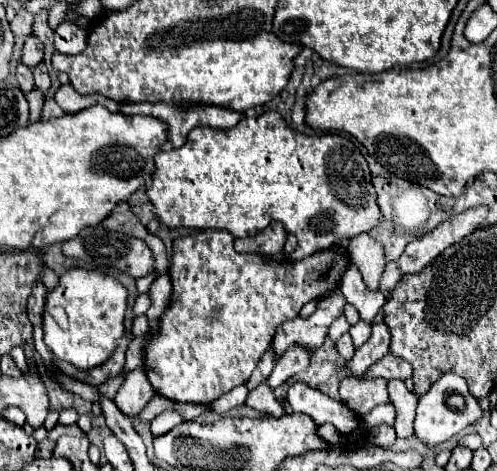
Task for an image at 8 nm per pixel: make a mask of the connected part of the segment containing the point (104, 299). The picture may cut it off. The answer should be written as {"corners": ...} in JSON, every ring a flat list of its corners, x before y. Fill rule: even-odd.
{"corners":[[71,267,59,277,59,285,47,293,45,297,45,313,43,313,43,331,45,331,45,345,51,353,71,363,77,369,93,369,99,367,113,355,117,349,119,339,125,335,125,311,127,311,127,289,109,275,97,273,85,267]]}

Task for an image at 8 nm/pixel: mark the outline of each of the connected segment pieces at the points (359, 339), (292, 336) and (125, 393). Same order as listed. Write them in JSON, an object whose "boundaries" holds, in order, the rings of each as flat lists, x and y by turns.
{"boundaries":[[[359,321,359,323,355,323,355,325,349,329,349,335,353,337,353,345,355,345,355,347,361,347,361,345,369,339,369,335,371,335,371,325]],[[337,288,317,302,316,311,311,317,295,317,281,323,273,335,275,353,281,355,295,343,305,345,307,349,320,347,331,324,343,314,345,305,345,297]],[[143,369,129,371,129,375,125,375,125,383,121,385,115,397,115,405,123,415,127,415,129,419,135,419,147,407,153,395,155,391,147,381,145,371]]]}

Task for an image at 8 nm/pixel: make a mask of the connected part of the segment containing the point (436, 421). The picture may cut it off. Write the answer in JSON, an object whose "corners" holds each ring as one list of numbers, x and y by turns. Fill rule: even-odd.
{"corners":[[445,373,439,381,433,383,433,387,419,399,417,405,417,417,415,417,415,437,425,445,441,445,449,441,453,435,457,435,467,425,475,423,481,417,481,407,477,399,467,391,467,383,457,377,455,373],[451,395,459,395,463,399,461,405,451,401]]}

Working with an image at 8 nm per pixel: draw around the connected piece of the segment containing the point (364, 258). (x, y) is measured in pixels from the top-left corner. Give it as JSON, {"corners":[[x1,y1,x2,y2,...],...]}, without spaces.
{"corners":[[365,233,357,235,349,243,349,259,359,267,368,289,378,291,381,275,385,269,383,247]]}

